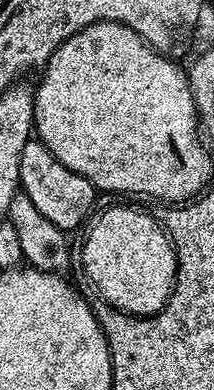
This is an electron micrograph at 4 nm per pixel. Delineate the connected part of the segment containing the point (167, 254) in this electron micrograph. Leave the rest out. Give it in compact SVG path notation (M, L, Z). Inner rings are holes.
M111 207L105 210L103 213L98 213L88 222L86 226L85 239L81 247L81 263L83 269L93 285L94 289L99 293L100 297L110 307L115 307L119 311L123 311L128 315L135 315L139 318L147 318L150 315L156 315L164 305L167 304L168 298L172 293L172 289L175 287L175 277L176 277L176 253L175 248L171 243L171 238L168 233L164 230L163 226L159 221L151 214L151 216L143 211L133 209L131 207Z

